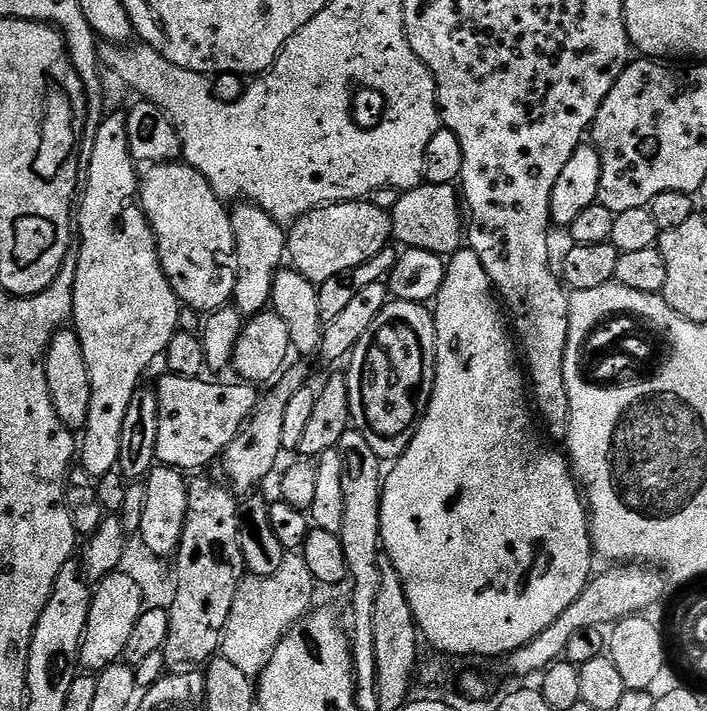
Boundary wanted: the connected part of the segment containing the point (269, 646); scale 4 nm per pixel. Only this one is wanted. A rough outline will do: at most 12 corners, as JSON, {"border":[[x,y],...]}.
{"border":[[303,555],[245,575],[220,652],[259,677],[318,591]]}

